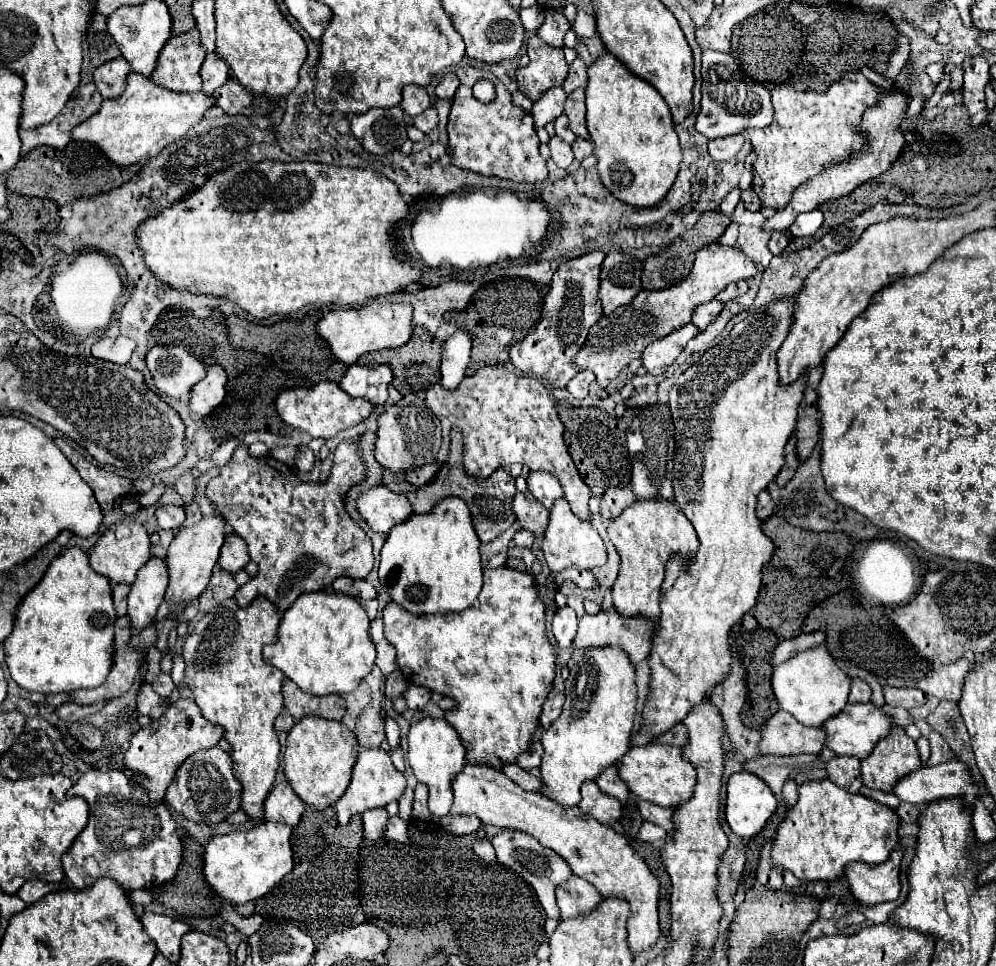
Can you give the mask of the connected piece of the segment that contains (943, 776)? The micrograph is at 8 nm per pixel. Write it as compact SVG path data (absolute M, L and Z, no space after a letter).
M948 760L932 768L910 772L892 788L892 792L902 802L910 802L916 806L952 796L960 796L966 804L974 804L978 798L972 774L960 760Z

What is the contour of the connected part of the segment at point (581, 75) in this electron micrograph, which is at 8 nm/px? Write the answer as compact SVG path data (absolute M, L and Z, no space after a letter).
M576 58L576 60L570 64L570 72L568 72L562 88L564 88L566 94L570 94L570 92L574 92L576 88L584 88L586 82L588 82L586 64L584 64L580 58Z

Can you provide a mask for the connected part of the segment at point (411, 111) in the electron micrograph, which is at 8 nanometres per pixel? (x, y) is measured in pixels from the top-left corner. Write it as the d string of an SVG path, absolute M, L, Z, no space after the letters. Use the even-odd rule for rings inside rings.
M410 84L402 90L402 110L408 116L418 116L430 106L432 106L432 102L430 102L430 96L428 96L426 88Z

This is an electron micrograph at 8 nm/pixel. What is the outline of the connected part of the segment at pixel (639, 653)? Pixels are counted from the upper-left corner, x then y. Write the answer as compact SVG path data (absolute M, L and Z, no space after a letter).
M608 610L608 612L598 612L596 616L582 616L580 624L578 624L578 634L574 638L574 648L598 648L598 646L618 646L620 650L624 650L630 658L630 662L636 666L640 662L644 662L650 654L650 622L646 622L644 618L620 618L616 614L616 610Z

